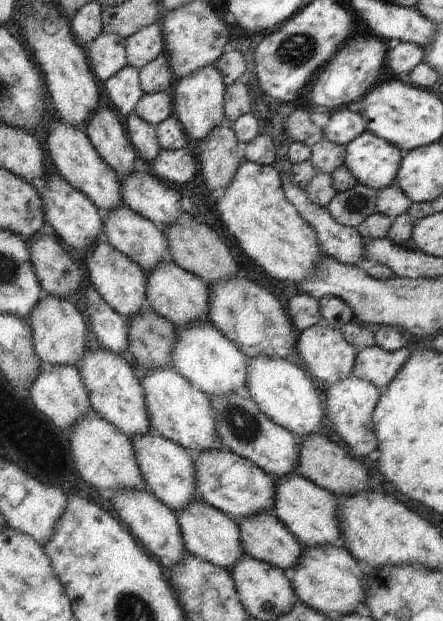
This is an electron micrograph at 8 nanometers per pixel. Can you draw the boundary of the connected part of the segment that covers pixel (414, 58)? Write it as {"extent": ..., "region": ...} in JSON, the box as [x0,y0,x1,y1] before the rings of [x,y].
{"extent":[386,41,426,79],"region":[[[401,41],[395,48],[388,49],[386,70],[389,70],[391,74],[397,74],[399,78],[403,79],[425,58],[426,52],[423,47]]]}

